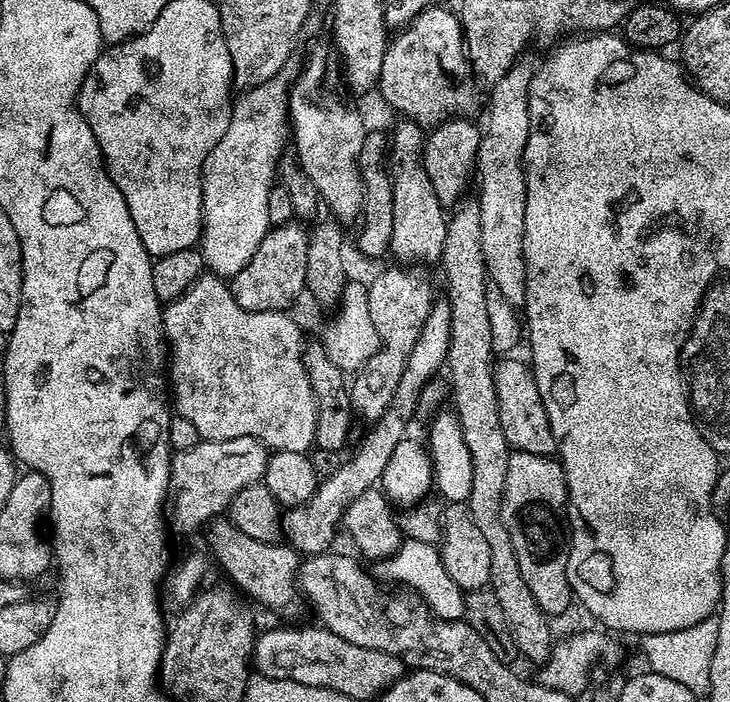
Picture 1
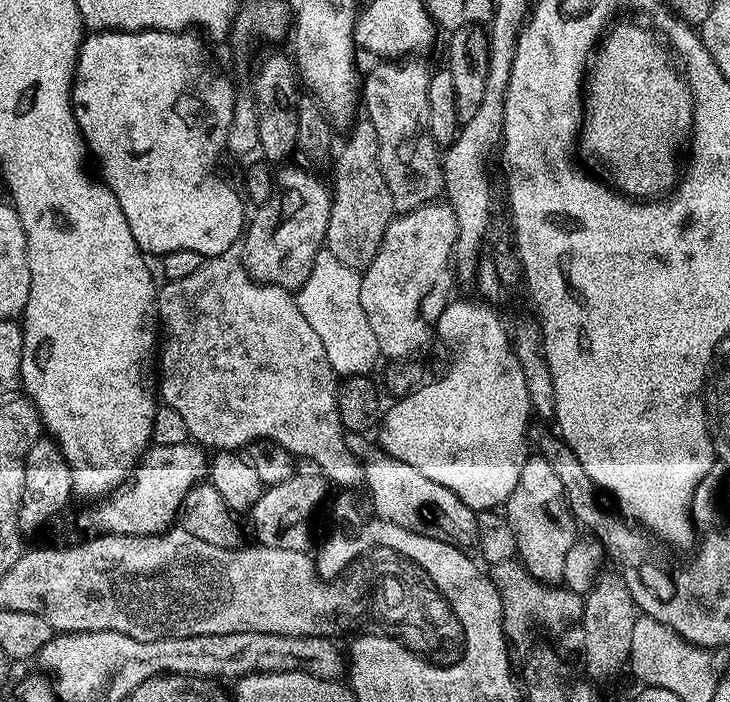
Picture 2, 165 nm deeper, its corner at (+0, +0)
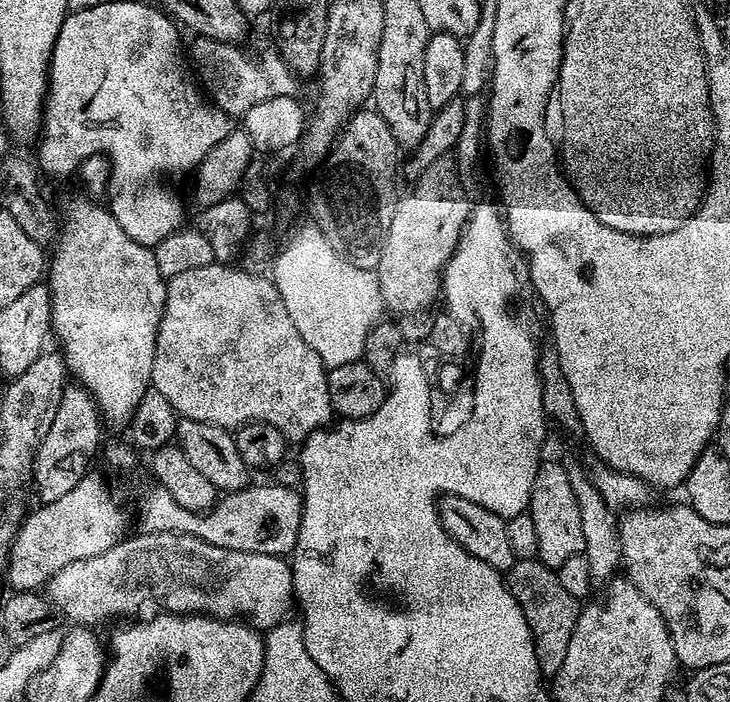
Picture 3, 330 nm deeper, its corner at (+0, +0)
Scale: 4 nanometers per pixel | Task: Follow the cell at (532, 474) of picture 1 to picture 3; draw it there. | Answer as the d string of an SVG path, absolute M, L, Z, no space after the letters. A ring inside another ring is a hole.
M544 460L538 466L538 474L534 474L534 486L527 513L532 516L538 533L536 555L546 567L558 570L570 558L583 553L582 514L574 498L574 490L570 487L570 478L558 462Z

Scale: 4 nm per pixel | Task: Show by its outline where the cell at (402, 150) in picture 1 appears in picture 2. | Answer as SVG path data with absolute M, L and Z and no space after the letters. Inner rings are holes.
M420 58L376 62L362 80L362 108L378 130L378 162L397 213L441 199L444 190L442 148L430 130L430 68Z

